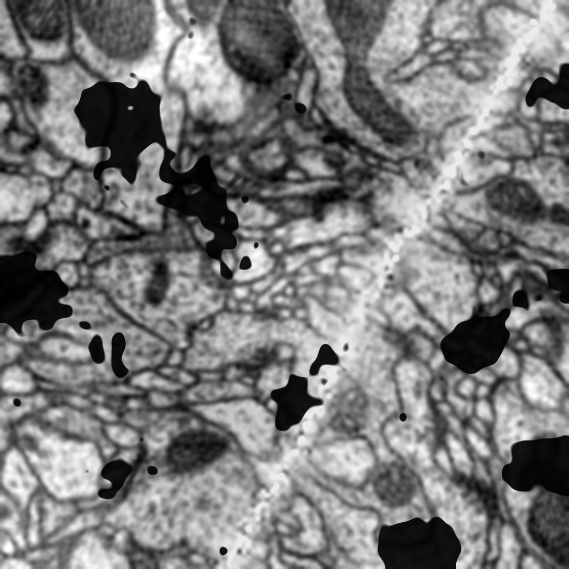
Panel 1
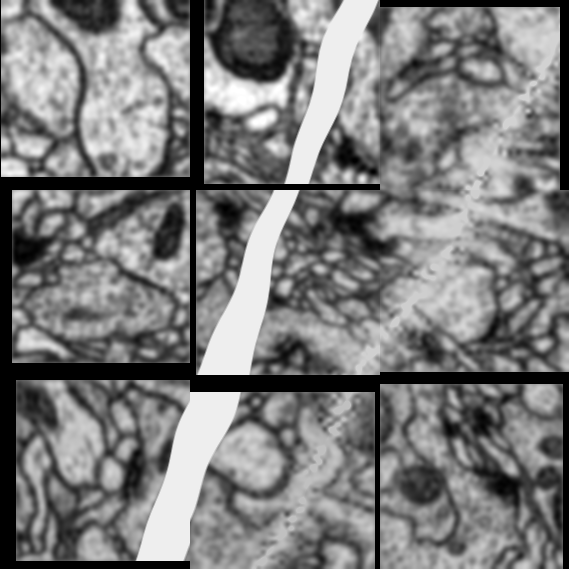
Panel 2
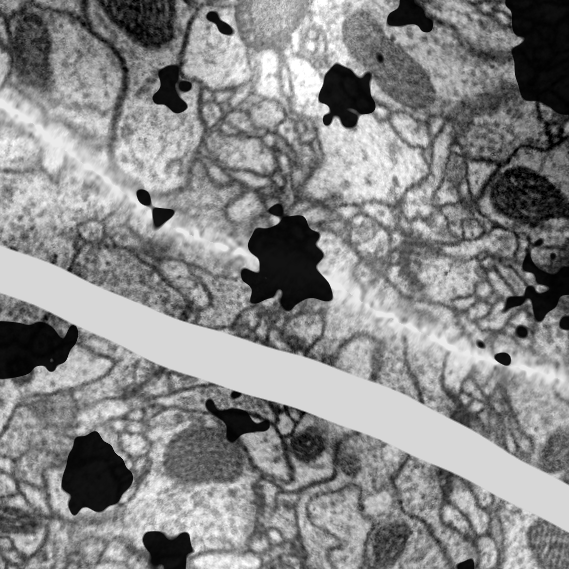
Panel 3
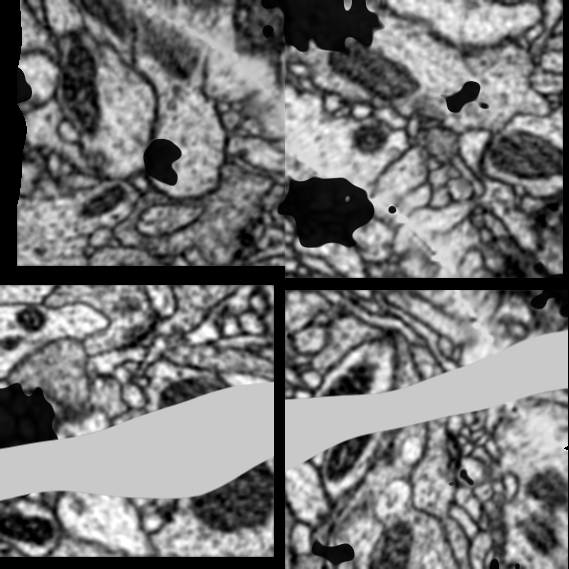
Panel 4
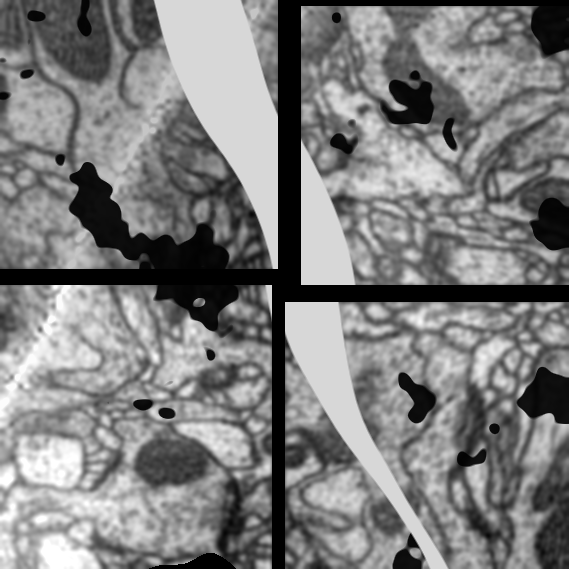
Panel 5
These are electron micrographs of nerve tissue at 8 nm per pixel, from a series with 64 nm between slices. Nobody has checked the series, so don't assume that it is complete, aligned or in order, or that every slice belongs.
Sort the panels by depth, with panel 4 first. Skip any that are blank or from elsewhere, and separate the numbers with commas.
4, 3, 5, 1, 2

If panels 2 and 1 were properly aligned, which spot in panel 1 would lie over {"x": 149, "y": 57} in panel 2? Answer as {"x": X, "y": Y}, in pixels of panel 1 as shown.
{"x": 173, "y": 66}

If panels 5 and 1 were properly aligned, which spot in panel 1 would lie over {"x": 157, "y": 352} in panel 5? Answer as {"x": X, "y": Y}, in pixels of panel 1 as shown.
{"x": 181, "y": 338}

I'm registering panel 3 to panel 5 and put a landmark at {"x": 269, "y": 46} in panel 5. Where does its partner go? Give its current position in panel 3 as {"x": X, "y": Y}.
{"x": 260, "y": 69}

